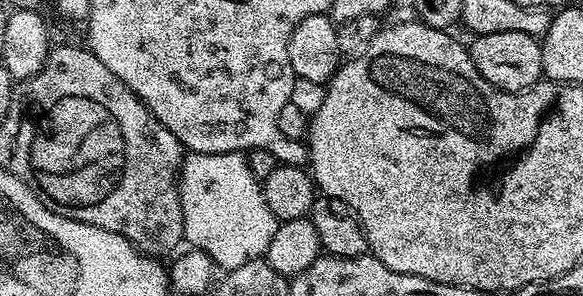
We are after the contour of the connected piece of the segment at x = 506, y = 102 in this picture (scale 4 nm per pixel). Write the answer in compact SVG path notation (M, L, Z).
M418 21L392 23L384 26L375 34L373 41L369 41L369 45L360 55L340 62L335 74L326 84L321 105L310 116L309 130L305 140L309 148L309 174L315 180L316 188L331 199L345 201L355 210L355 216L359 219L359 223L363 226L363 232L367 235L370 254L379 258L385 266L397 273L419 275L422 279L438 280L443 269L442 263L435 262L431 255L429 242L419 241L415 237L415 225L417 225L415 201L421 197L423 185L428 187L429 175L471 175L471 171L475 171L475 167L499 165L510 160L511 155L517 153L517 149L521 149L523 143L527 143L527 139L532 139L533 133L537 133L537 129L541 125L543 107L547 107L547 99L551 99L551 91L547 91L547 81L537 82L532 87L526 87L525 90L514 93L501 91L494 87L489 80L481 77L481 73L475 68L470 50L464 44L462 47L451 34L450 30L433 29Z

